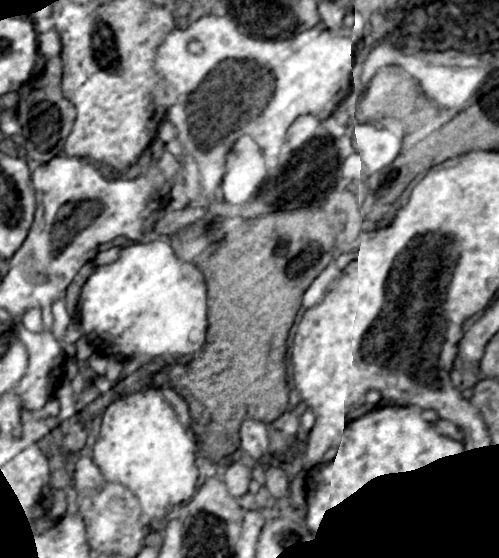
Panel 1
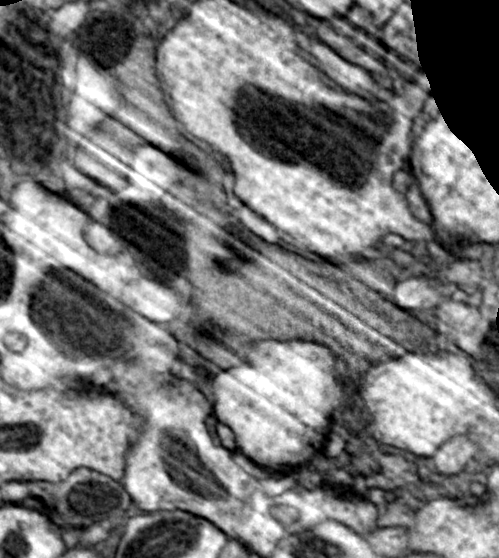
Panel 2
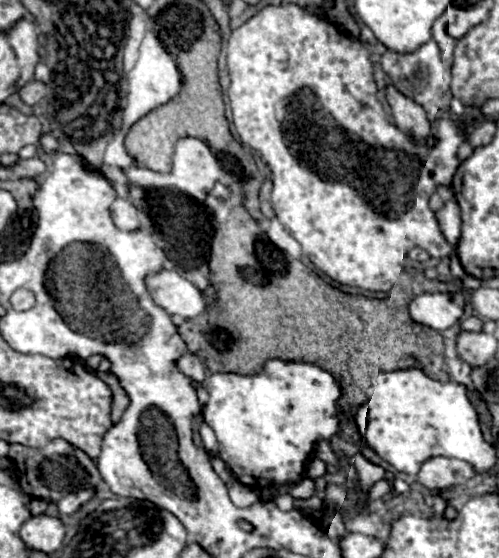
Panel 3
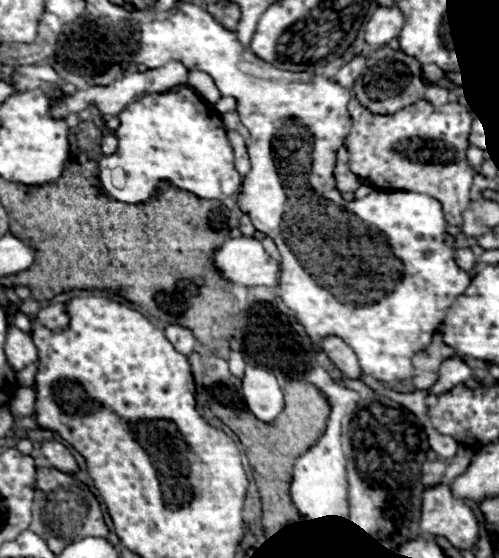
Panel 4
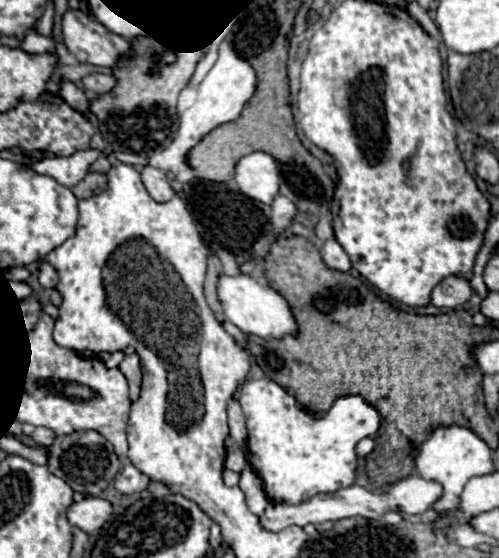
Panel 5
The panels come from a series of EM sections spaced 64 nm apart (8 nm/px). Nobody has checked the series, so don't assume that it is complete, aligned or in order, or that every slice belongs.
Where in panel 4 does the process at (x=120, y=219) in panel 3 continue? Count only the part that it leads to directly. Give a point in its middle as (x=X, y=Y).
(x=339, y=352)

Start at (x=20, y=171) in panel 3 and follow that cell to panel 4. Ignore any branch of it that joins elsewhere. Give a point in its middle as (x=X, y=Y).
(x=422, y=380)

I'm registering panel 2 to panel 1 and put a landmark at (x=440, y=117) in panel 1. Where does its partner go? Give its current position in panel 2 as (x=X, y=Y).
(x=120, y=106)

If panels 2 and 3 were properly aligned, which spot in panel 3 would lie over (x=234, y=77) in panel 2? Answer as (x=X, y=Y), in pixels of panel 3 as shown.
(x=292, y=88)

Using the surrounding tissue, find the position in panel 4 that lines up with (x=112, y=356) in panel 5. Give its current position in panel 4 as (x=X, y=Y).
(x=371, y=190)

